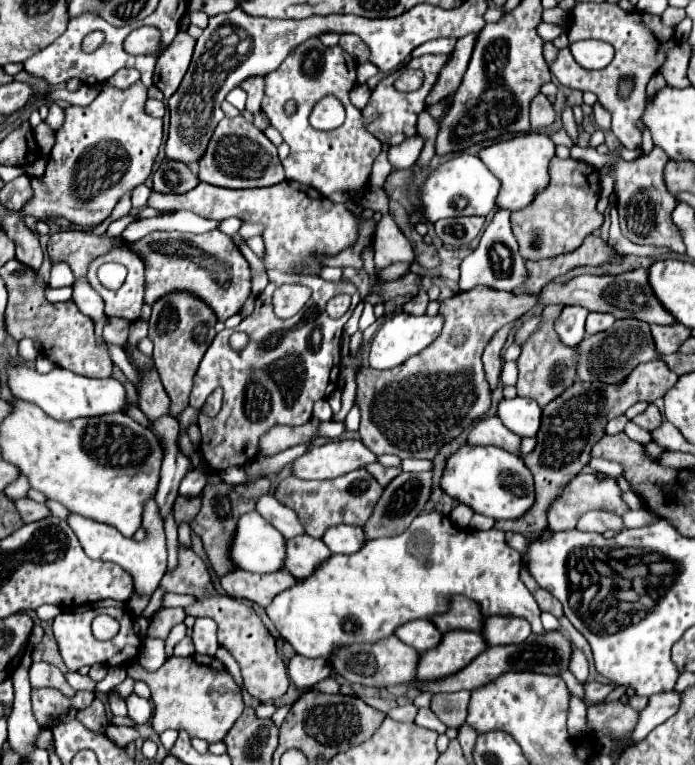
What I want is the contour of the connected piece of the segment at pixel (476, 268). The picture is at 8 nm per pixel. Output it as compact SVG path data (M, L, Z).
M498 209L492 221L486 225L480 245L460 265L460 291L468 291L474 285L488 285L492 289L510 293L516 285L522 285L526 277L528 277L528 271L524 267L524 259L518 253L516 237L512 235L512 229L510 229L510 211Z

